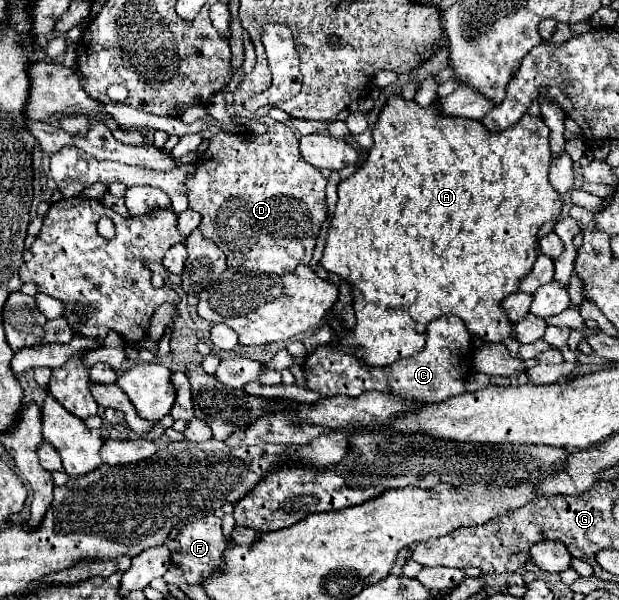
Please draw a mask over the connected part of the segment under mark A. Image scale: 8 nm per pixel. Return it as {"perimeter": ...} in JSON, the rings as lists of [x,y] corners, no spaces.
{"perimeter":[[[393,95],[387,99],[387,105],[383,107],[373,127],[373,141],[375,143],[369,151],[367,163],[355,175],[339,183],[339,201],[337,201],[335,217],[329,225],[323,257],[319,261],[325,271],[335,273],[339,279],[347,281],[353,293],[353,311],[355,311],[357,325],[351,331],[345,331],[341,327],[341,317],[331,317],[329,327],[337,333],[335,343],[341,347],[343,353],[359,357],[365,365],[385,367],[397,359],[421,351],[427,337],[427,325],[443,315],[459,317],[465,323],[469,335],[473,337],[479,337],[489,343],[505,341],[511,335],[513,325],[507,313],[503,313],[505,309],[501,307],[501,301],[511,293],[515,293],[519,289],[519,281],[527,277],[527,273],[533,269],[533,263],[537,259],[537,231],[541,229],[541,225],[557,219],[563,209],[563,201],[559,193],[555,193],[551,189],[551,183],[547,181],[549,165],[551,165],[549,127],[543,123],[543,119],[523,115],[521,121],[515,123],[511,129],[505,129],[503,133],[491,133],[481,125],[481,121],[455,121],[455,117],[439,117],[439,113],[435,113],[435,105],[417,107],[415,101],[405,101],[403,97]]]}

